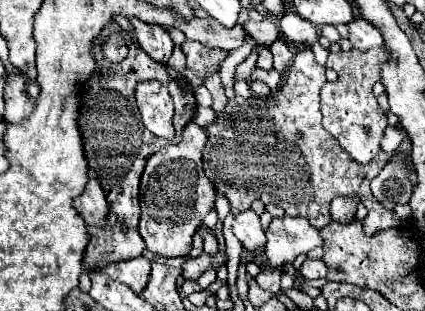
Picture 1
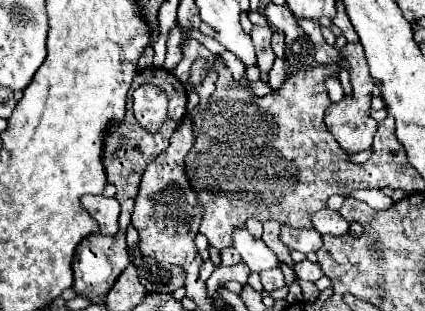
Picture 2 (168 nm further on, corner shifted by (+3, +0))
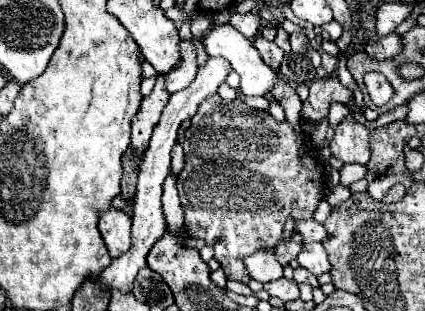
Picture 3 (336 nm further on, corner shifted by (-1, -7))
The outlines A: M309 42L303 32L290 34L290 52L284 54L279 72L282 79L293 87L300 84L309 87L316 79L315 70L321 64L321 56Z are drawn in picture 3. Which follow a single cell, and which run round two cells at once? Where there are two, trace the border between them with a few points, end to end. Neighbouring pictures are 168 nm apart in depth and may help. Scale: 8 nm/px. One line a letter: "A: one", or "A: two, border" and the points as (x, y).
A: one

